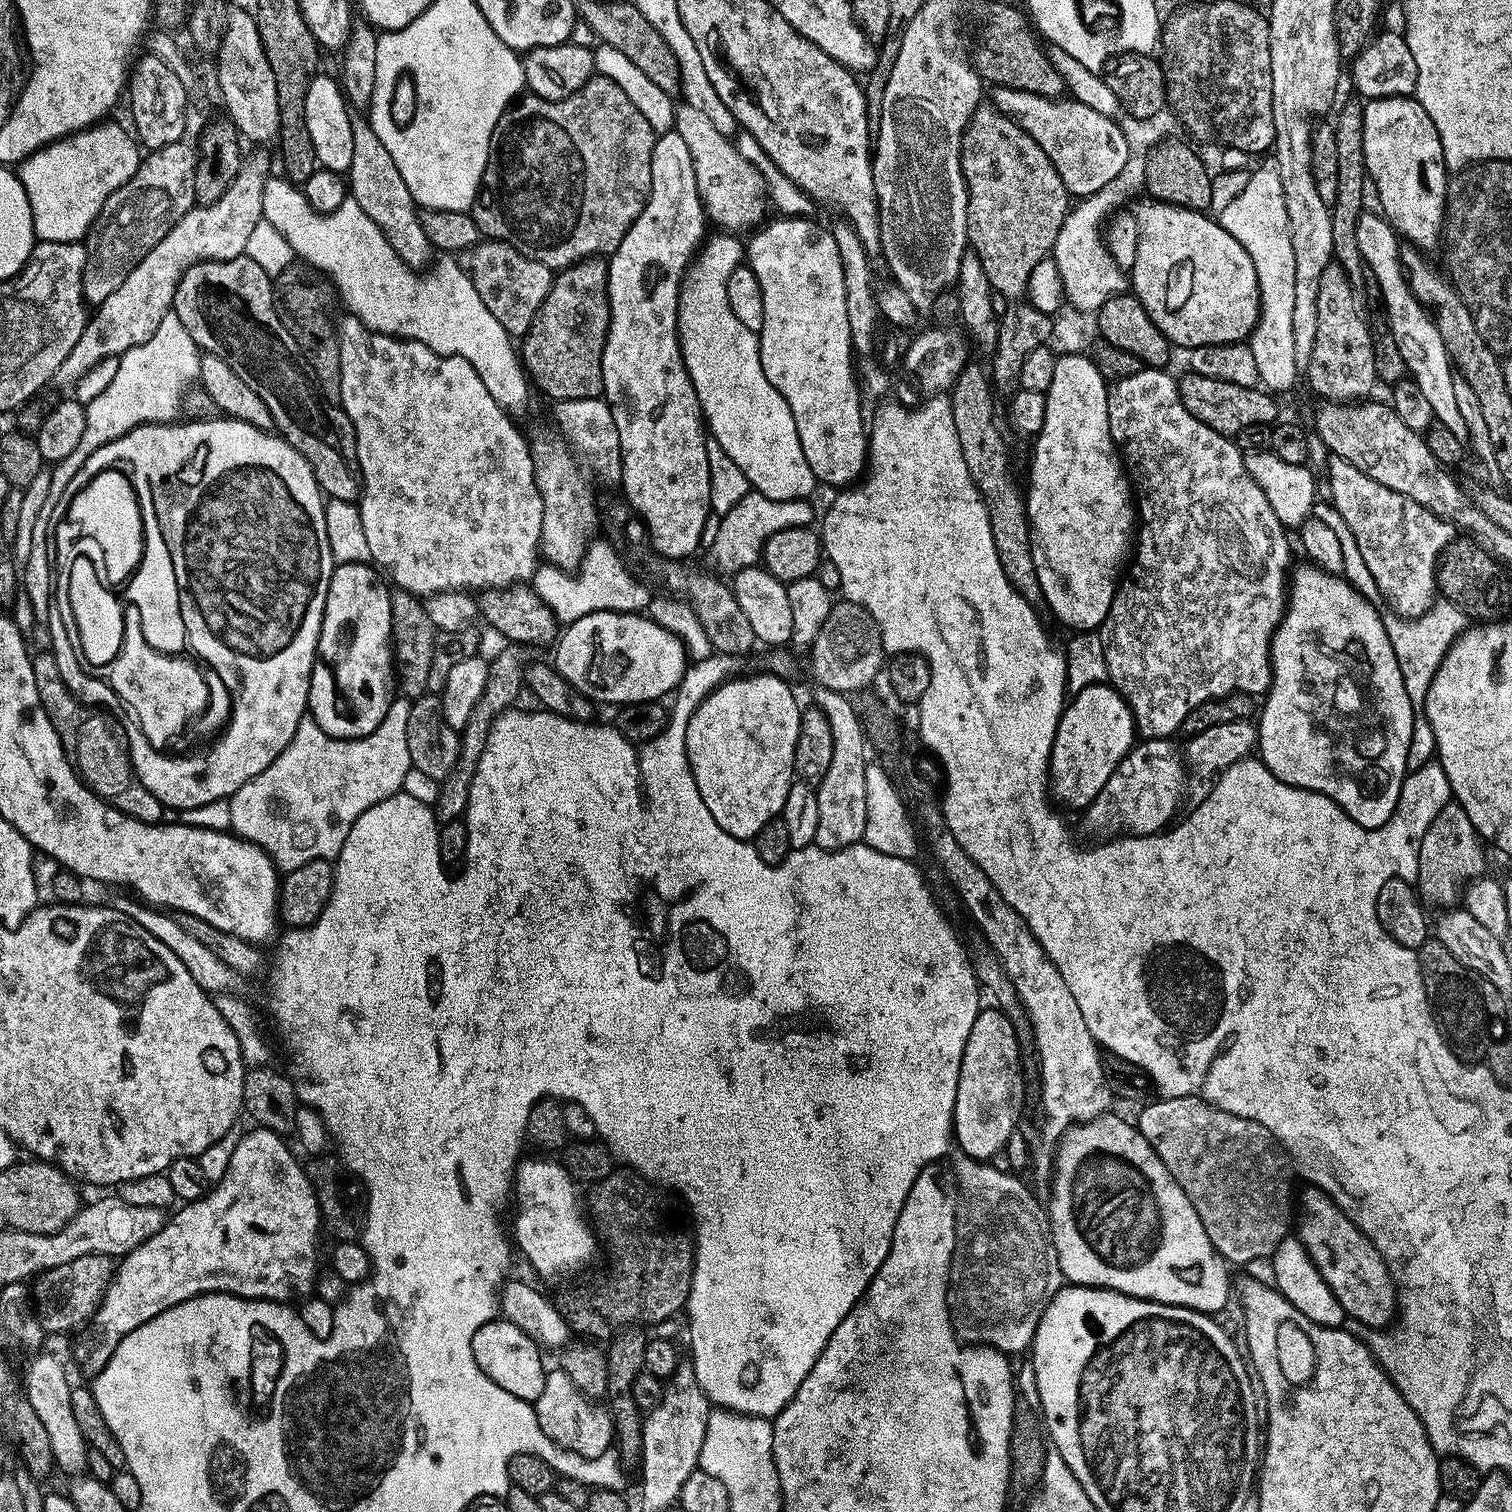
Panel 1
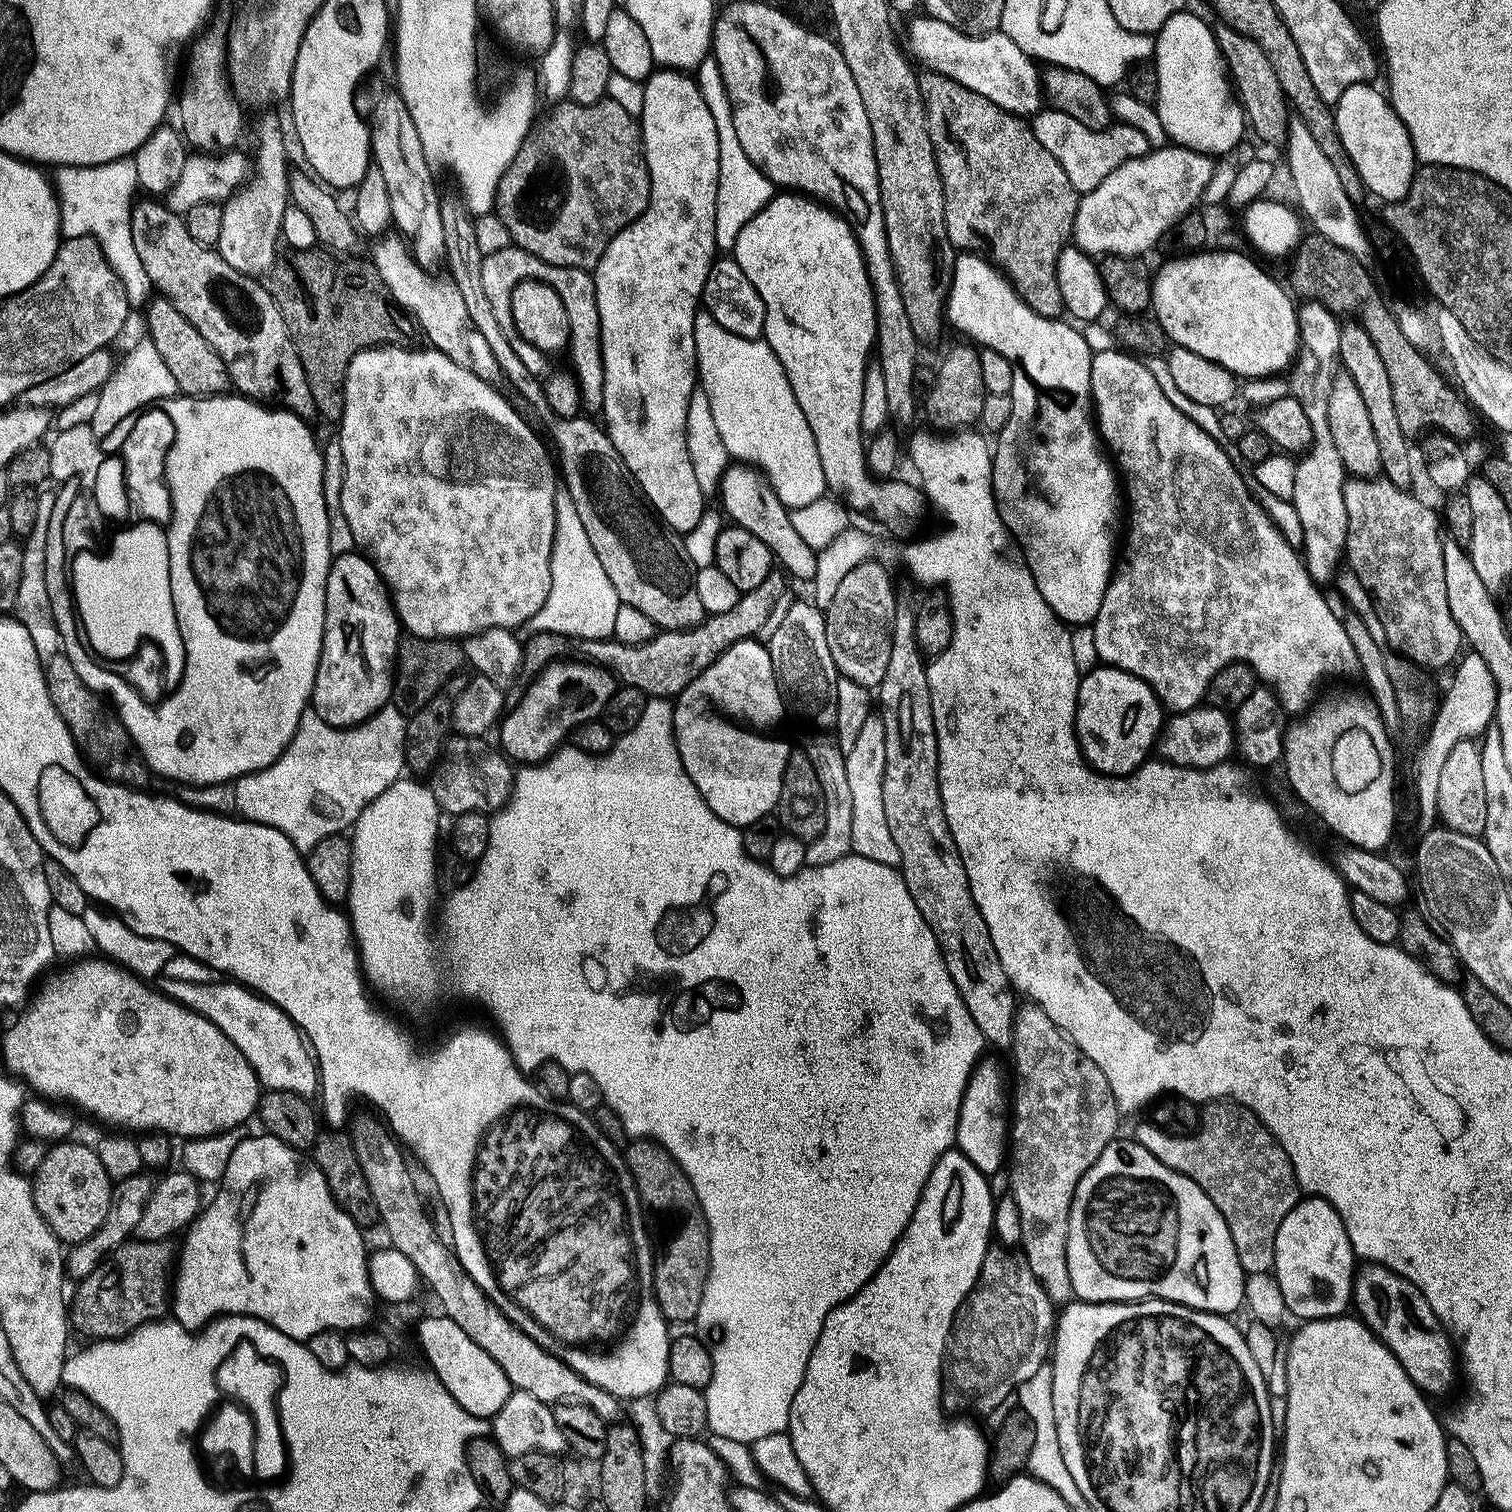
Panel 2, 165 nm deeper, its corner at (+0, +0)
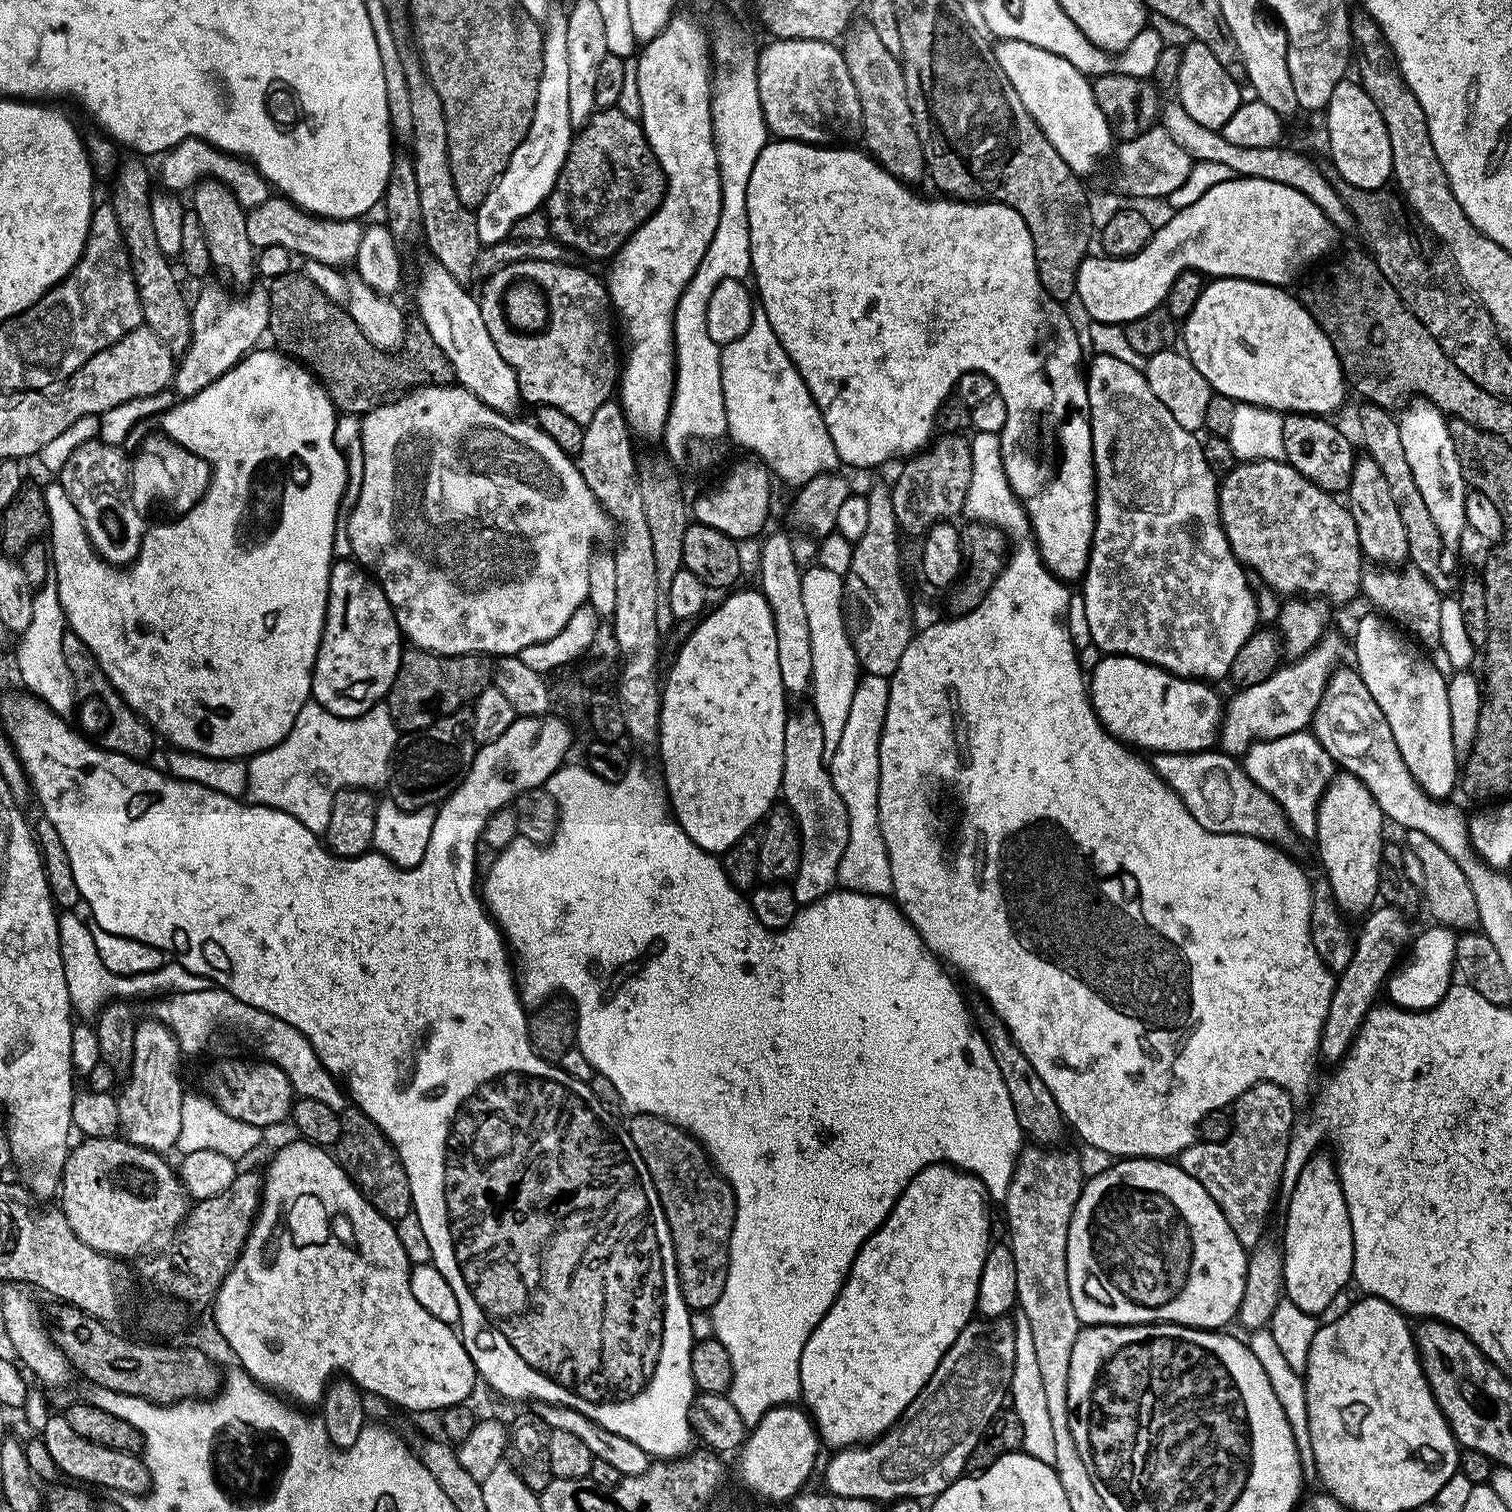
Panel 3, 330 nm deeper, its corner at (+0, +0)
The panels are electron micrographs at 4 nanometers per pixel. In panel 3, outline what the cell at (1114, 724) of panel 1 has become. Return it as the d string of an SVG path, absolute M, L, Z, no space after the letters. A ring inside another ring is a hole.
M1105 655L1104 661L1090 673L1092 680L1092 704L1097 720L1104 725L1108 735L1115 736L1125 745L1137 744L1140 748L1149 748L1149 753L1207 752L1215 749L1218 737L1214 734L1214 702L1208 698L1222 698L1211 683L1201 682L1196 678L1173 676L1163 672L1153 664L1135 660L1129 656Z

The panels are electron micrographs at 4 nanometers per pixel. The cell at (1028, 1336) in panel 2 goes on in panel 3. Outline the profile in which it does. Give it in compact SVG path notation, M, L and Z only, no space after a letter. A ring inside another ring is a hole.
M992 1318L987 1322L973 1322L966 1326L966 1330L962 1330L962 1334L958 1338L958 1342L954 1342L954 1346L950 1346L950 1350L946 1354L946 1358L942 1358L942 1362L938 1366L938 1370L930 1378L930 1382L922 1390L922 1394L918 1394L918 1398L914 1398L914 1402L904 1411L904 1416L893 1426L891 1432L880 1437L879 1440L869 1443L867 1446L855 1448L846 1448L835 1453L836 1456L828 1464L828 1473L825 1474L824 1480L828 1483L827 1491L833 1496L841 1496L842 1498L862 1498L863 1500L871 1500L873 1502L891 1502L893 1500L919 1500L921 1502L931 1501L933 1498L941 1496L946 1490L950 1490L950 1486L954 1486L968 1472L968 1463L974 1454L974 1450L982 1442L982 1438L988 1435L989 1428L992 1427L994 1421L1005 1411L1004 1403L1007 1405L1010 1400L1012 1390L1012 1379L1014 1378L1014 1366L1016 1365L1016 1325L1008 1318Z

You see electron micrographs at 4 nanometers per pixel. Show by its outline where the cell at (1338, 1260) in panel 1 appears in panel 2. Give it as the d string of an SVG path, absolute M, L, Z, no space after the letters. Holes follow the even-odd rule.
M1368 1264L1361 1267L1356 1274L1354 1285L1354 1308L1357 1308L1359 1319L1364 1321L1368 1329L1381 1340L1402 1362L1406 1374L1410 1374L1413 1382L1420 1387L1420 1391L1429 1397L1444 1396L1456 1384L1456 1372L1458 1376L1458 1352L1454 1347L1454 1341L1447 1328L1440 1323L1438 1314L1426 1302L1422 1290L1411 1280L1405 1280L1396 1272L1388 1268L1381 1268L1378 1264Z

